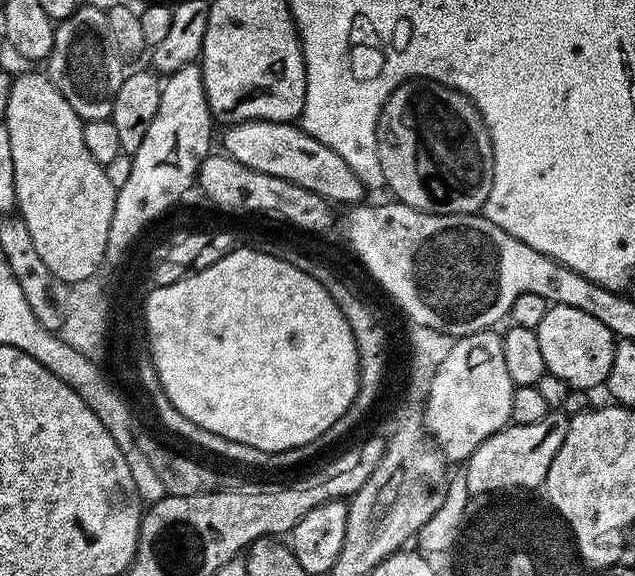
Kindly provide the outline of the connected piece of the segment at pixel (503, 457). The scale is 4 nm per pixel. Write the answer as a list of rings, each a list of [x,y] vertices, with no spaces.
[[[549,410],[546,418],[542,422],[530,422],[530,426],[518,426],[509,423],[508,427],[498,430],[463,465],[466,472],[466,486],[469,488],[471,495],[478,498],[484,496],[487,492],[500,492],[503,488],[512,488],[508,490],[525,490],[528,487],[538,487],[543,485],[546,474],[550,470],[550,462],[554,462],[554,454],[558,454],[558,446],[562,446],[562,438],[566,438],[569,417],[559,410]]]

